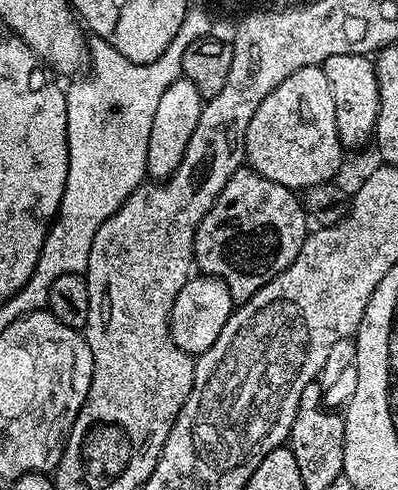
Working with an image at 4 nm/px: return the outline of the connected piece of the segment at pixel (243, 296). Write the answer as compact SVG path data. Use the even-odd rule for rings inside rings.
M249 166L238 168L194 231L197 271L222 280L236 302L250 300L300 254L308 235L306 220L303 201L291 189L264 178Z

